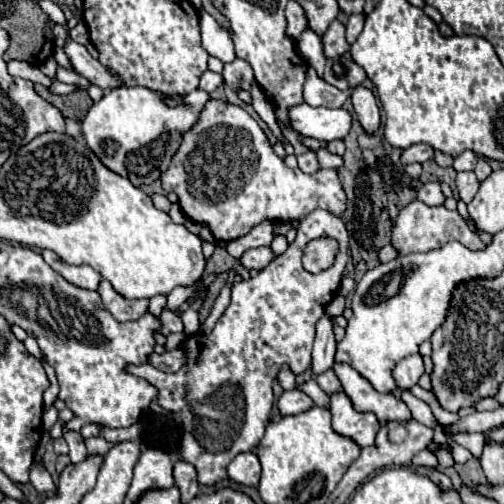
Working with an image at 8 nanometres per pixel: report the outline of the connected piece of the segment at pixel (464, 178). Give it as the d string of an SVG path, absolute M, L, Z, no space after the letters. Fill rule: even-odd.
M458 172L458 174L456 174L456 188L458 188L460 198L462 198L466 204L476 196L478 186L480 186L480 182L478 182L478 178L474 176L474 172Z

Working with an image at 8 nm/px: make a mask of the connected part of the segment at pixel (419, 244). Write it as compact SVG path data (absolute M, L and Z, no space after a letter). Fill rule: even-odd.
M412 200L394 218L392 246L398 250L398 256L406 256L410 252L428 252L428 250L444 246L450 240L460 240L470 250L484 250L486 248L482 244L482 240L470 232L470 228L460 218L460 214L456 210L448 210L444 206L428 206L420 200Z

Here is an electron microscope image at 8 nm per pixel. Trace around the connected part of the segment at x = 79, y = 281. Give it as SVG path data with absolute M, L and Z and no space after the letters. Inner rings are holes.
M42 252L44 260L48 262L48 266L52 266L52 270L56 270L60 276L64 276L70 284L78 286L78 288L86 288L86 290L98 290L98 284L102 280L102 276L90 268L90 266L70 266L66 262L62 262L54 252Z

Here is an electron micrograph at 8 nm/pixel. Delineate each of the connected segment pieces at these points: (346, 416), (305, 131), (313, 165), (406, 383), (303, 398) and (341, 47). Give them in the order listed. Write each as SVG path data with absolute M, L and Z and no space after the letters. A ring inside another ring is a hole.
M340 392L330 398L330 412L332 412L332 428L336 434L354 440L360 448L374 446L376 434L380 430L380 422L374 414L356 412L352 408L350 398Z
M298 104L288 108L288 124L296 134L316 138L322 142L344 138L350 130L352 118L344 108L314 108L308 104Z
M312 150L300 154L300 156L298 156L298 168L300 168L302 172L306 172L306 174L316 172L316 170L320 168L320 164L316 162L316 154L314 154Z
M420 354L400 360L392 370L392 376L394 376L400 390L408 390L410 386L414 386L422 374L424 374L424 364L422 364Z
M288 390L280 396L278 400L278 408L280 408L280 414L282 416L288 416L288 414L302 414L306 410L310 410L314 406L312 398L306 396L304 392L298 392L298 390Z
M338 20L332 22L328 32L322 36L322 44L324 44L324 56L326 58L336 58L336 56L350 50L350 44L344 38L344 26Z

